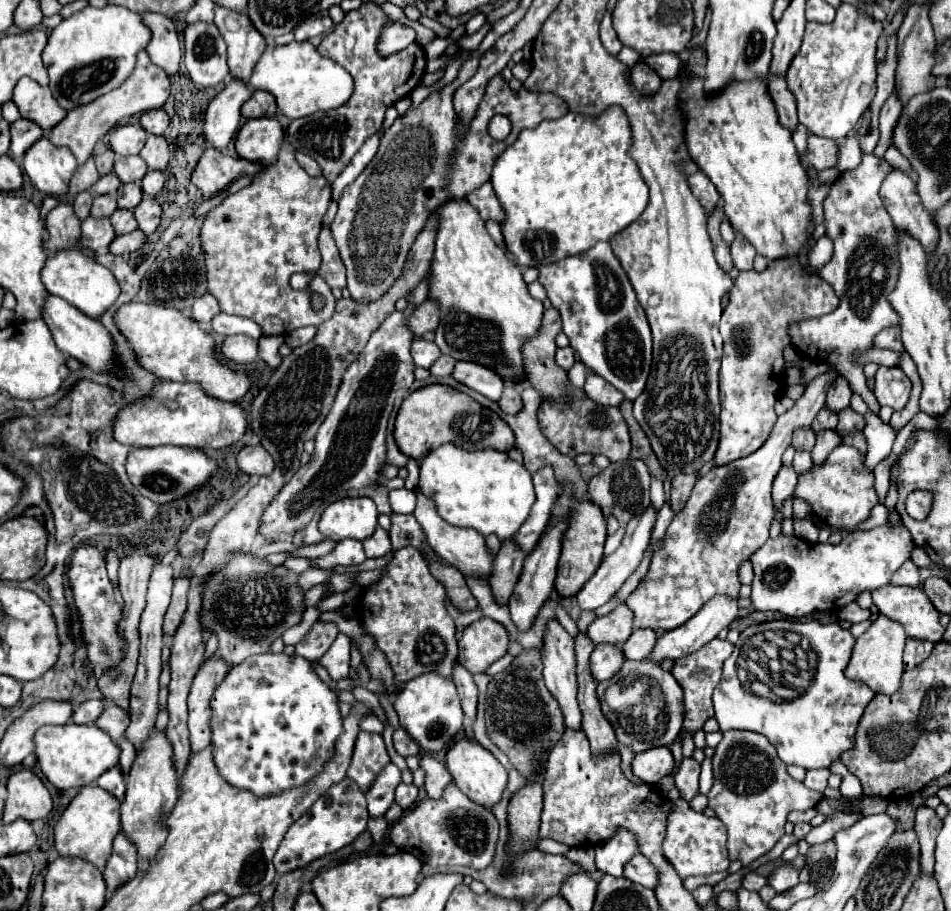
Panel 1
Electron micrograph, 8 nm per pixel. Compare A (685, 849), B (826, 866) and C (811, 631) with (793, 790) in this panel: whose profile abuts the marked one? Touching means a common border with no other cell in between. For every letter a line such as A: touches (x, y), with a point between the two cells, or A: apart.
A: touches (726, 836)
B: apart
C: touches (767, 740)

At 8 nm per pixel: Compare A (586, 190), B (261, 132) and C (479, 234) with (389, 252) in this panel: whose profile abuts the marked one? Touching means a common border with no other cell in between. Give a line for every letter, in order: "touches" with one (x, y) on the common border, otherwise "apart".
A: touches (517, 137)
B: apart
C: touches (450, 198)

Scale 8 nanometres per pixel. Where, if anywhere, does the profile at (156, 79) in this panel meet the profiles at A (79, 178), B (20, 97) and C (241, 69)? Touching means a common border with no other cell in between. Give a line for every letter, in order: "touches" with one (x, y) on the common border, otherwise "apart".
A: touches (87, 159)
B: touches (57, 123)
C: apart

